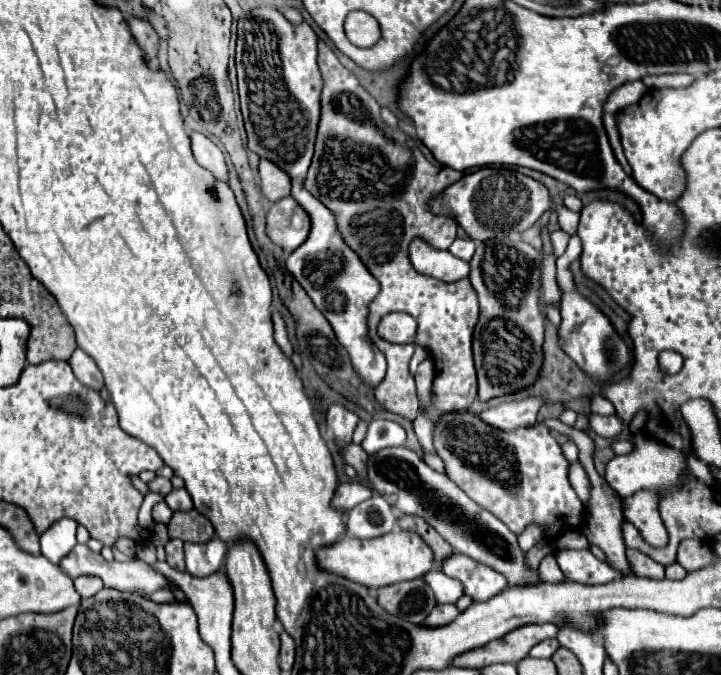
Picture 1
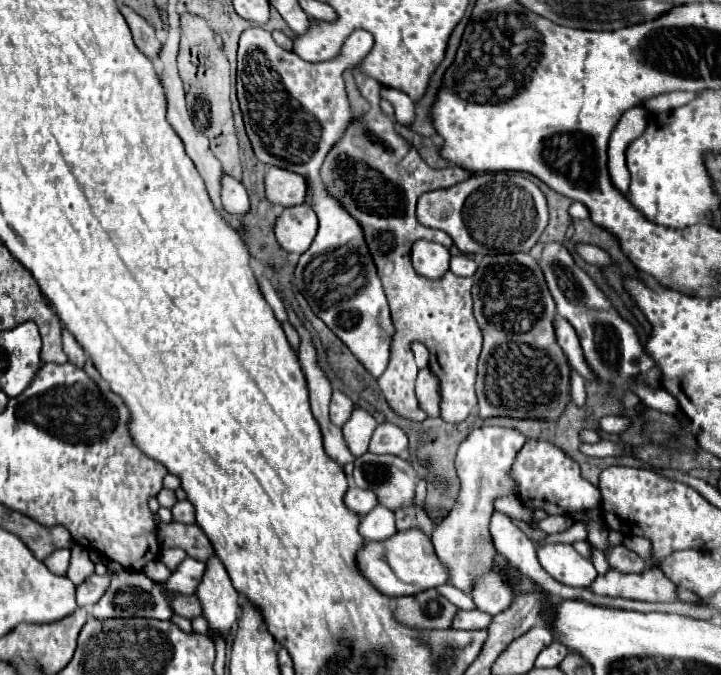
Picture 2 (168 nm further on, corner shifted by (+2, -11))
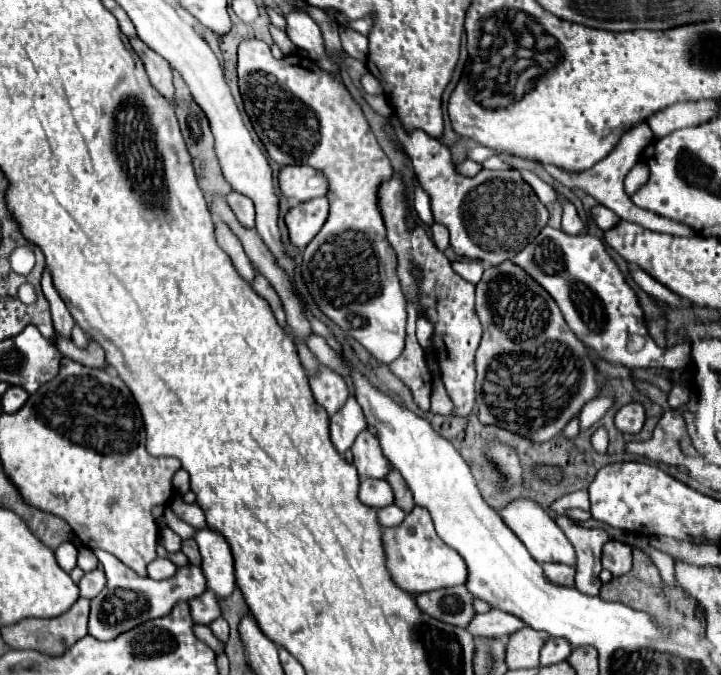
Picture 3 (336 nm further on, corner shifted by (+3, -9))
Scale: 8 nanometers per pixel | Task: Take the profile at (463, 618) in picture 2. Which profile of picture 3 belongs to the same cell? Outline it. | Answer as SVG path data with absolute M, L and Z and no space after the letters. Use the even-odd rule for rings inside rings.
M491 609L487 613L477 613L469 625L467 631L473 637L507 637L515 631L519 631L521 627L525 627L525 623L509 613L503 613L499 609Z

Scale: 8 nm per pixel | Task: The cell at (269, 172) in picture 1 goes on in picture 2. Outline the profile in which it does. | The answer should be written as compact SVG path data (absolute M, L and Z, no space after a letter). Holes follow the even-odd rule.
M270 167L266 173L266 197L282 207L302 205L306 199L306 179L298 173Z

